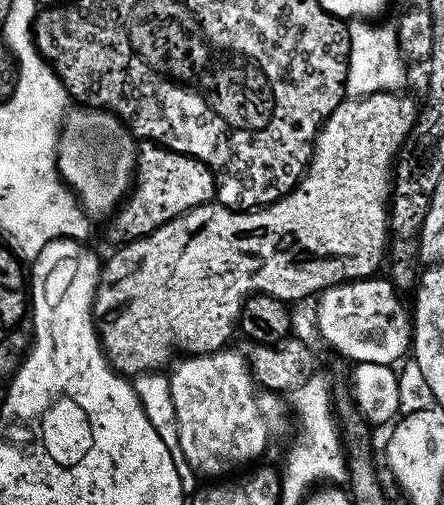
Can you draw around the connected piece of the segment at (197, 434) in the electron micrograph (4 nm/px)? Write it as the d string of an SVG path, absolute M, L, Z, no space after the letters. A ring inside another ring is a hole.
M225 348L215 350L212 354L181 357L181 362L176 367L171 367L167 375L169 394L173 398L174 410L177 414L177 429L184 460L197 475L224 474L251 458L256 458L268 446L272 434L280 430L280 406L275 402L275 397L266 396L259 402L256 399L258 383L253 378L252 371L245 355L240 350Z

